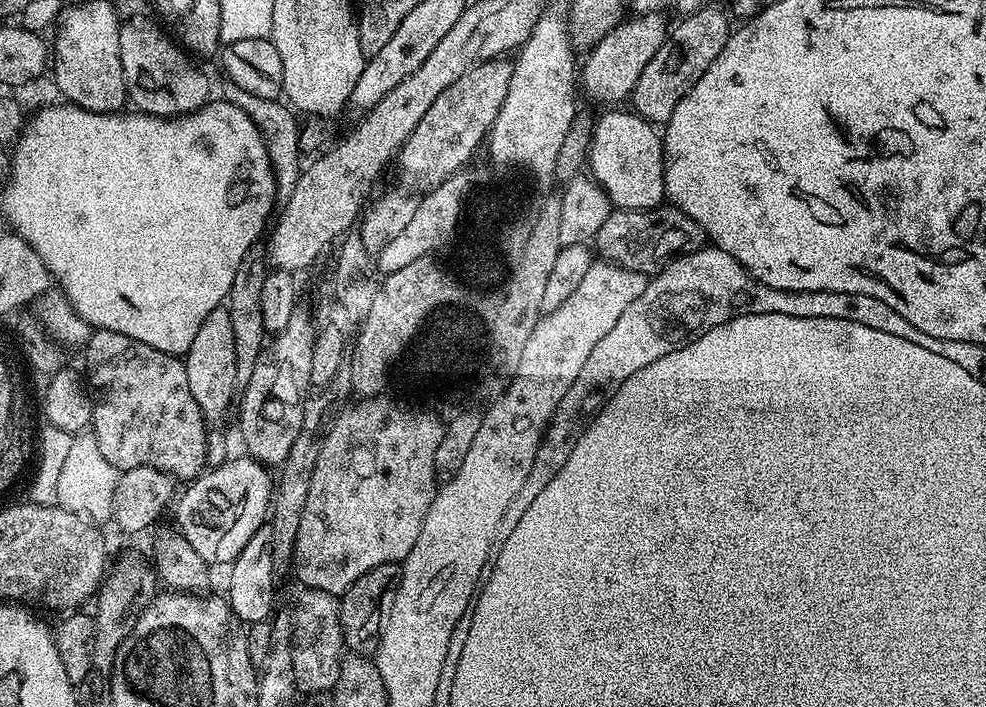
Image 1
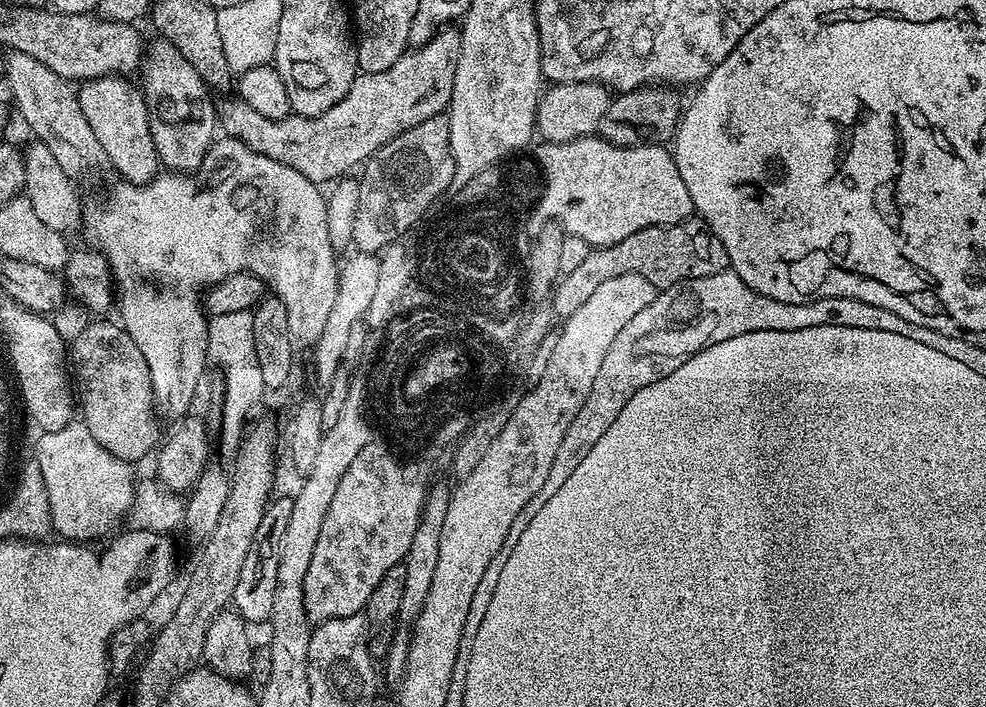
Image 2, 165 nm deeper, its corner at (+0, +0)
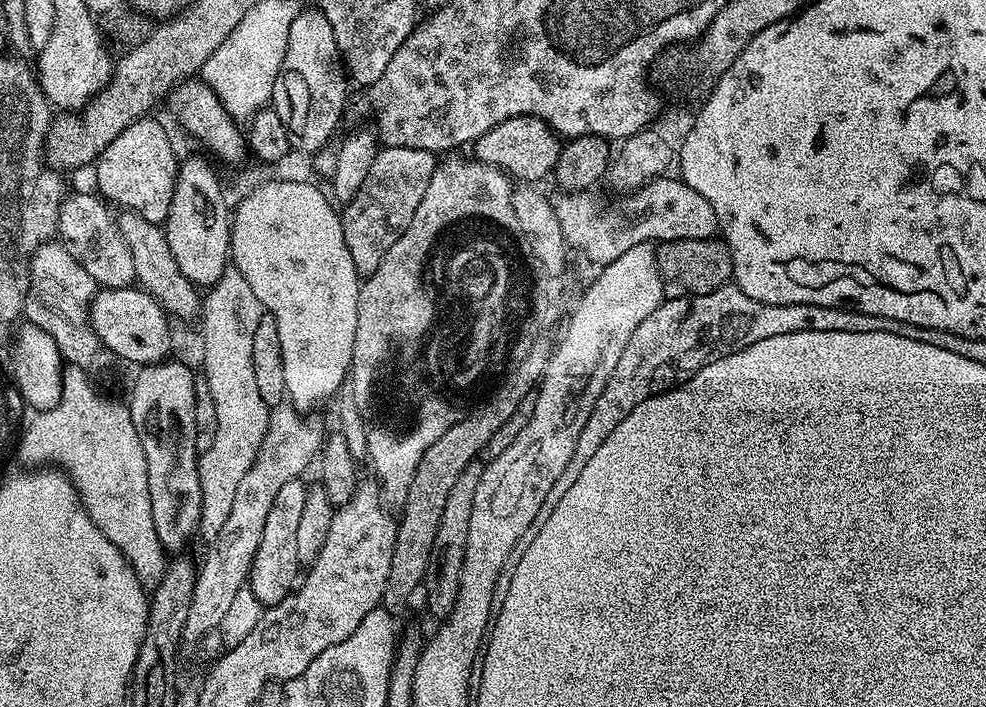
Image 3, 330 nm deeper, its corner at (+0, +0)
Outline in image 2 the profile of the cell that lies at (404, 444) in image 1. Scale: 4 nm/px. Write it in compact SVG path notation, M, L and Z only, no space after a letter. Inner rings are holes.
M368 448L353 464L351 472L342 474L342 482L338 482L330 510L326 510L326 518L322 521L310 570L306 570L304 605L309 621L321 624L334 618L359 616L367 609L370 594L374 594L374 586L382 582L386 570L394 570L394 566L403 564L407 557L420 520L424 496L429 490L429 480L430 476L420 468L400 468L381 448Z

